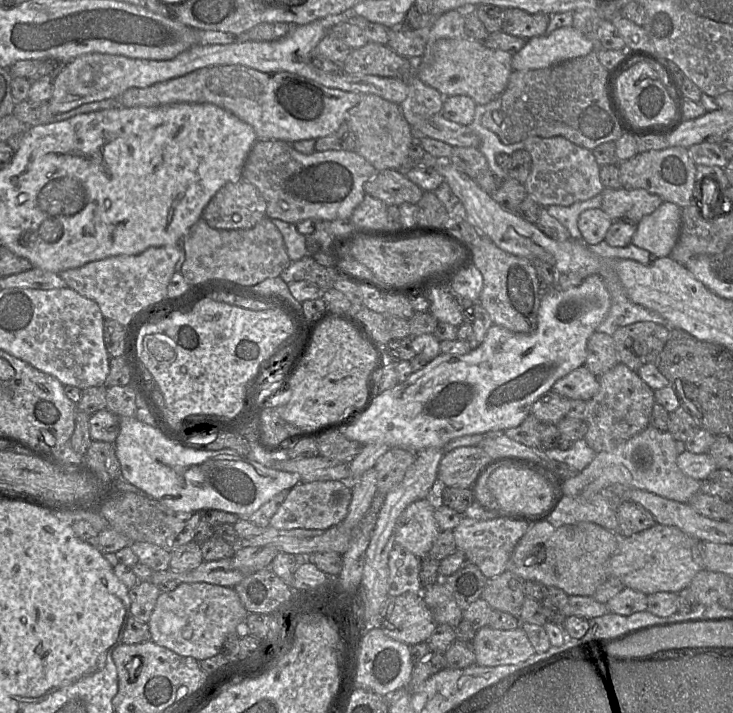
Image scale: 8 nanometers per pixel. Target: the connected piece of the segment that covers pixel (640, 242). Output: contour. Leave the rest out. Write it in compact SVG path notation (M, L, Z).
M663 202L637 224L631 243L649 251L653 256L669 256L680 233L682 208Z

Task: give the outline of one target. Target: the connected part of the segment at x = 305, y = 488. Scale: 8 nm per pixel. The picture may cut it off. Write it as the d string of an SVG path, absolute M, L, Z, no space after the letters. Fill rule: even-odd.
M314 481L299 483L290 491L283 504L270 520L270 527L278 530L324 530L340 524L348 515L352 500L349 481Z

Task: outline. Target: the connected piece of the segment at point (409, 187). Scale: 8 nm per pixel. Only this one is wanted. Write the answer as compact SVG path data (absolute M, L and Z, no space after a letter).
M383 170L364 184L365 194L383 201L386 205L411 203L416 205L423 190L397 170Z

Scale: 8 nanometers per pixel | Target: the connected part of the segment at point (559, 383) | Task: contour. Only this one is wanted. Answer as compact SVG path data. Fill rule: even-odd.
M582 365L558 379L551 390L569 400L588 401L598 392L599 381L597 376Z

